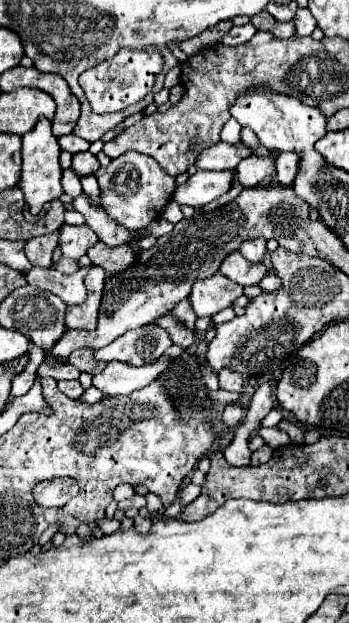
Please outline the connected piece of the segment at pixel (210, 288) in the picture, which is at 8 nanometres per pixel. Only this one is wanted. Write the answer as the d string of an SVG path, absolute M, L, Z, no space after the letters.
M213 274L211 278L195 282L191 290L191 306L197 316L215 316L217 312L229 308L243 294L243 286L231 282L223 274Z

